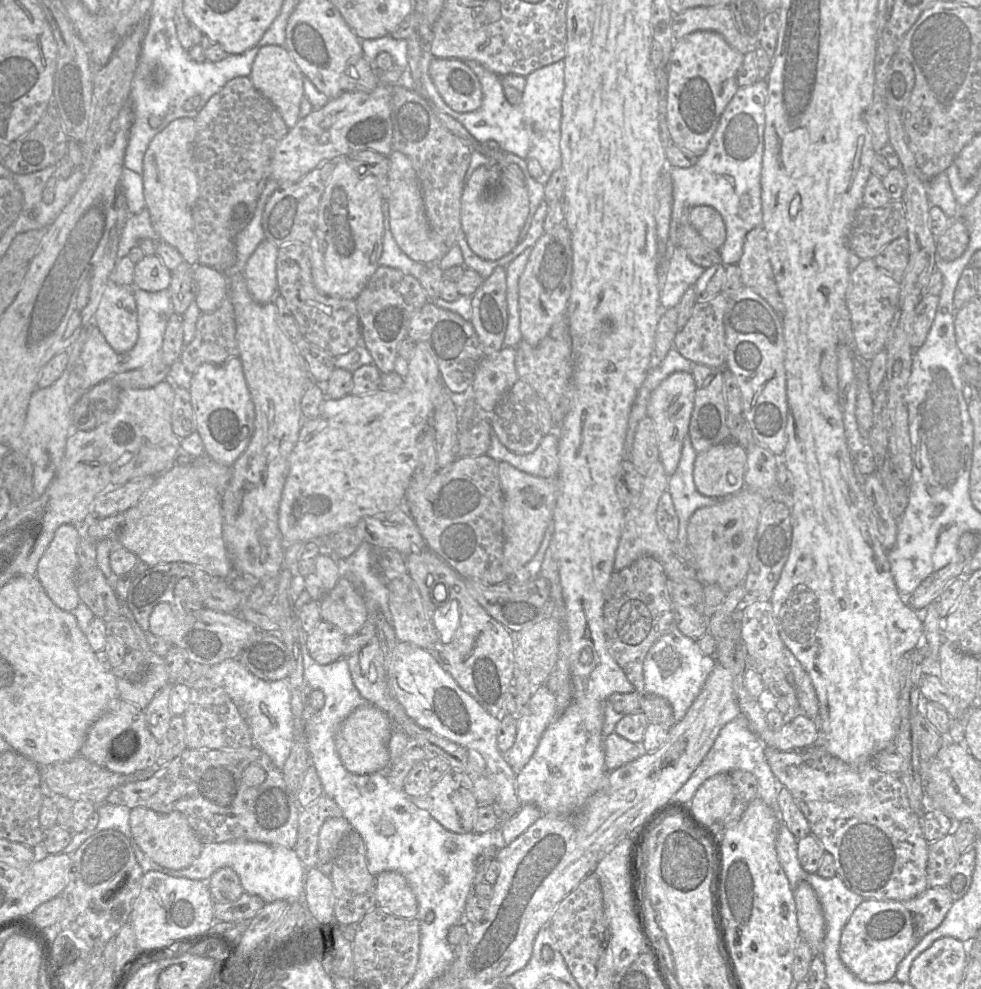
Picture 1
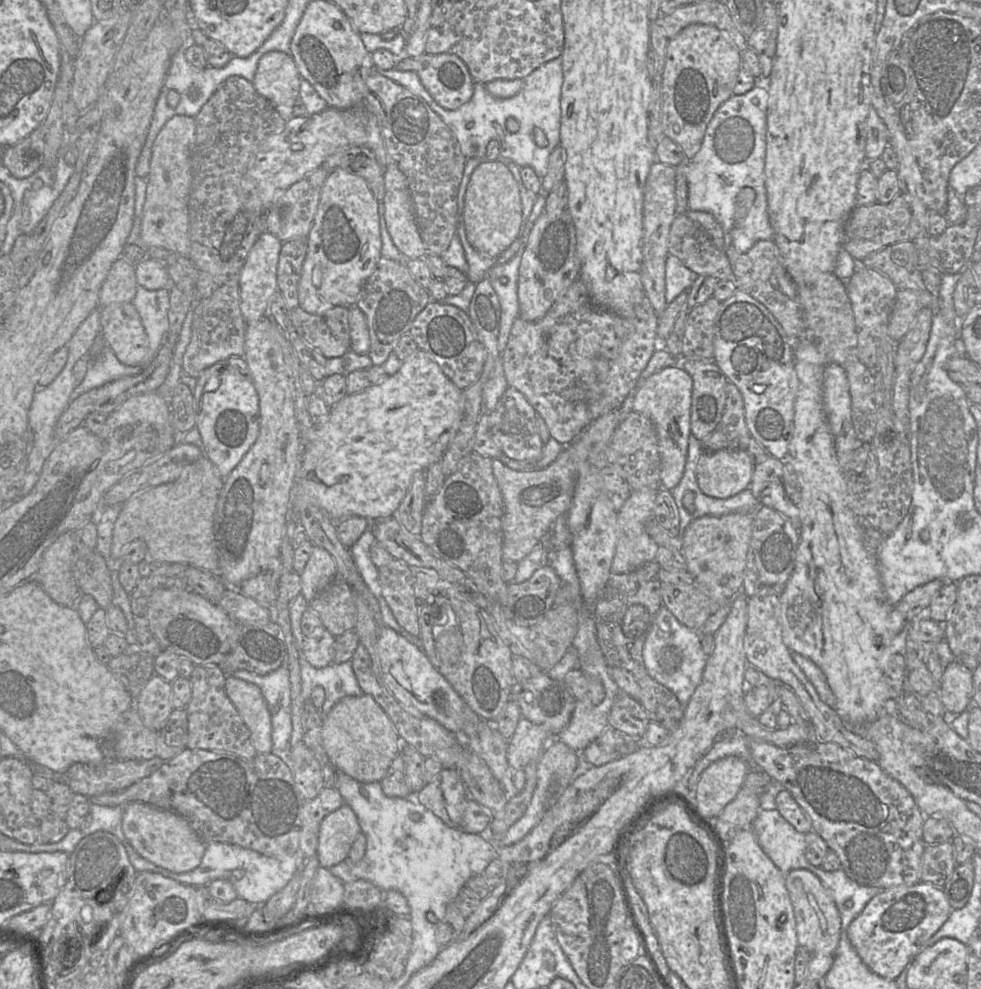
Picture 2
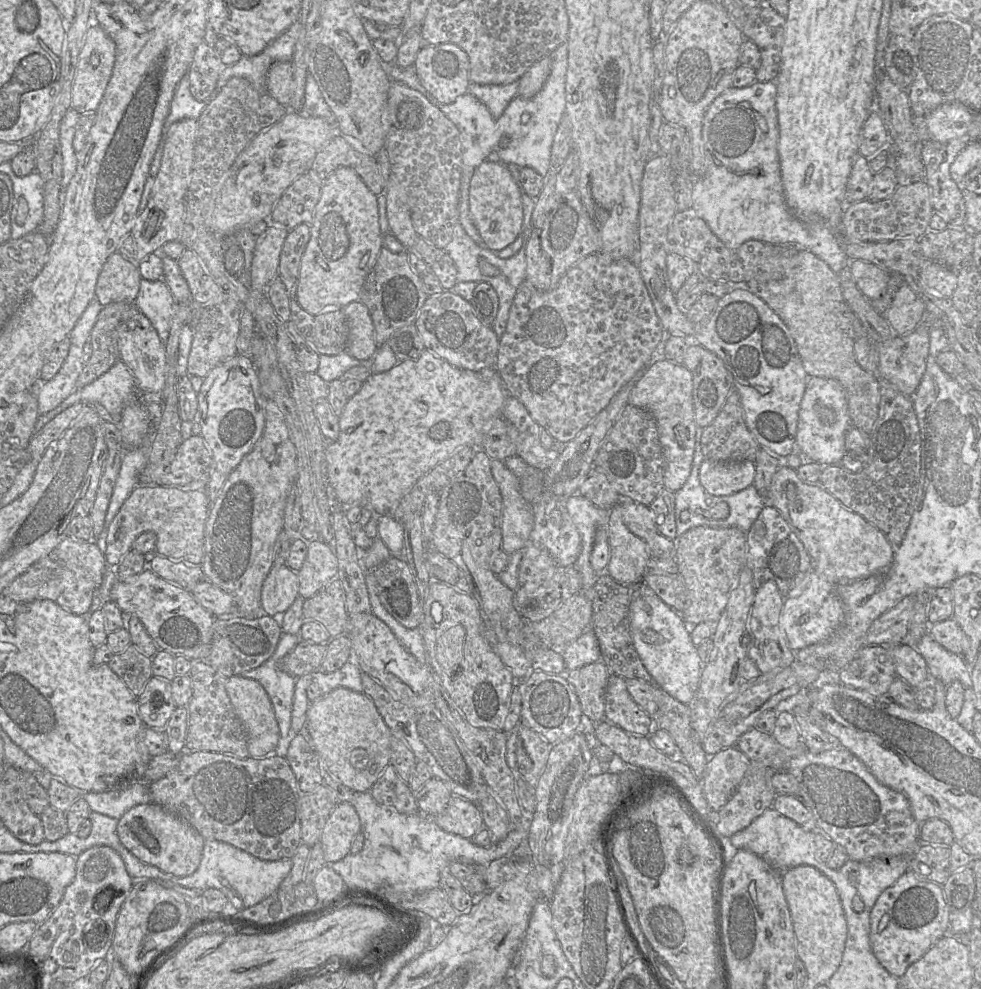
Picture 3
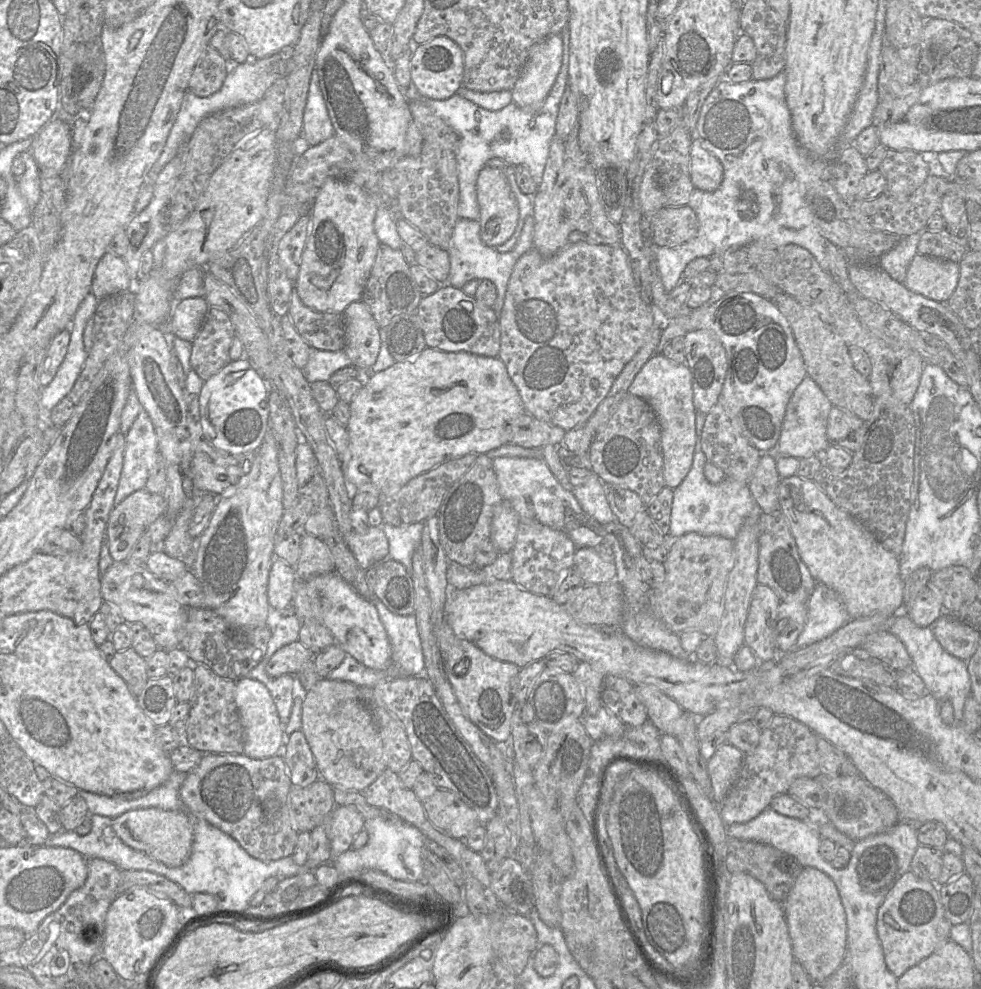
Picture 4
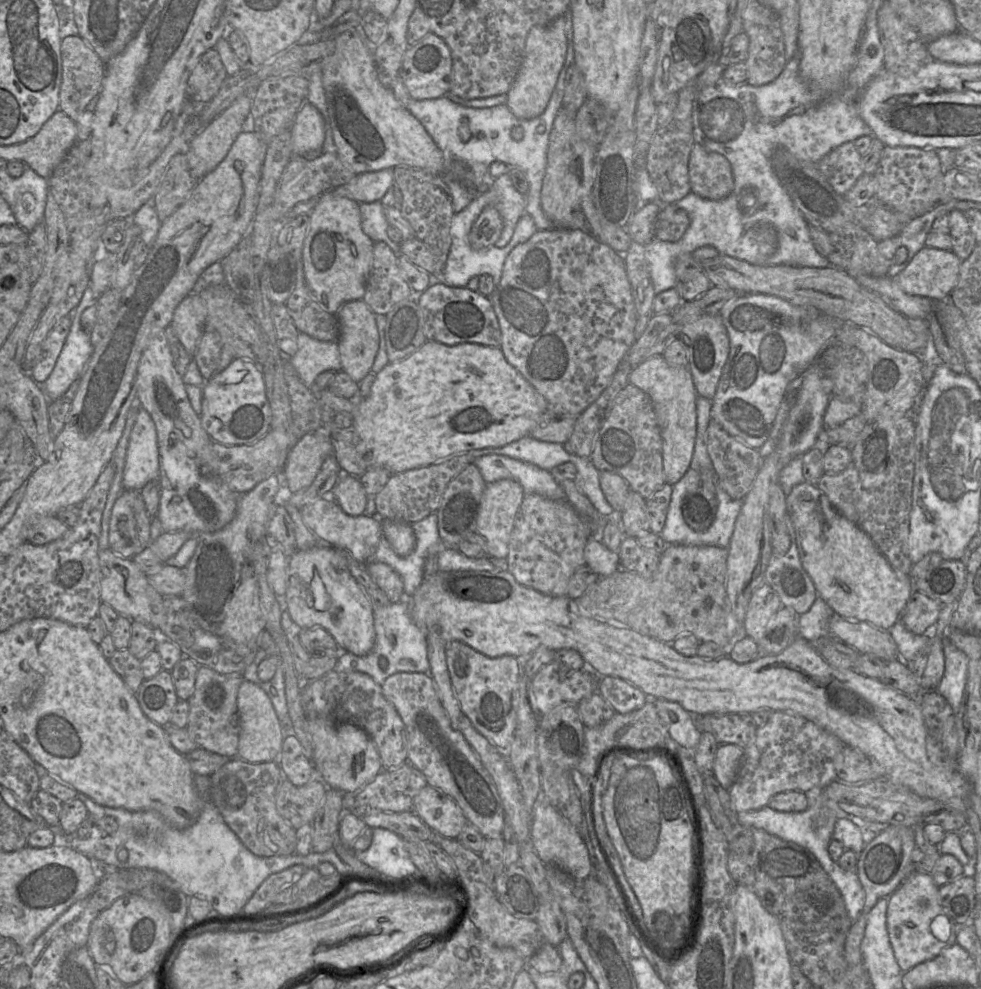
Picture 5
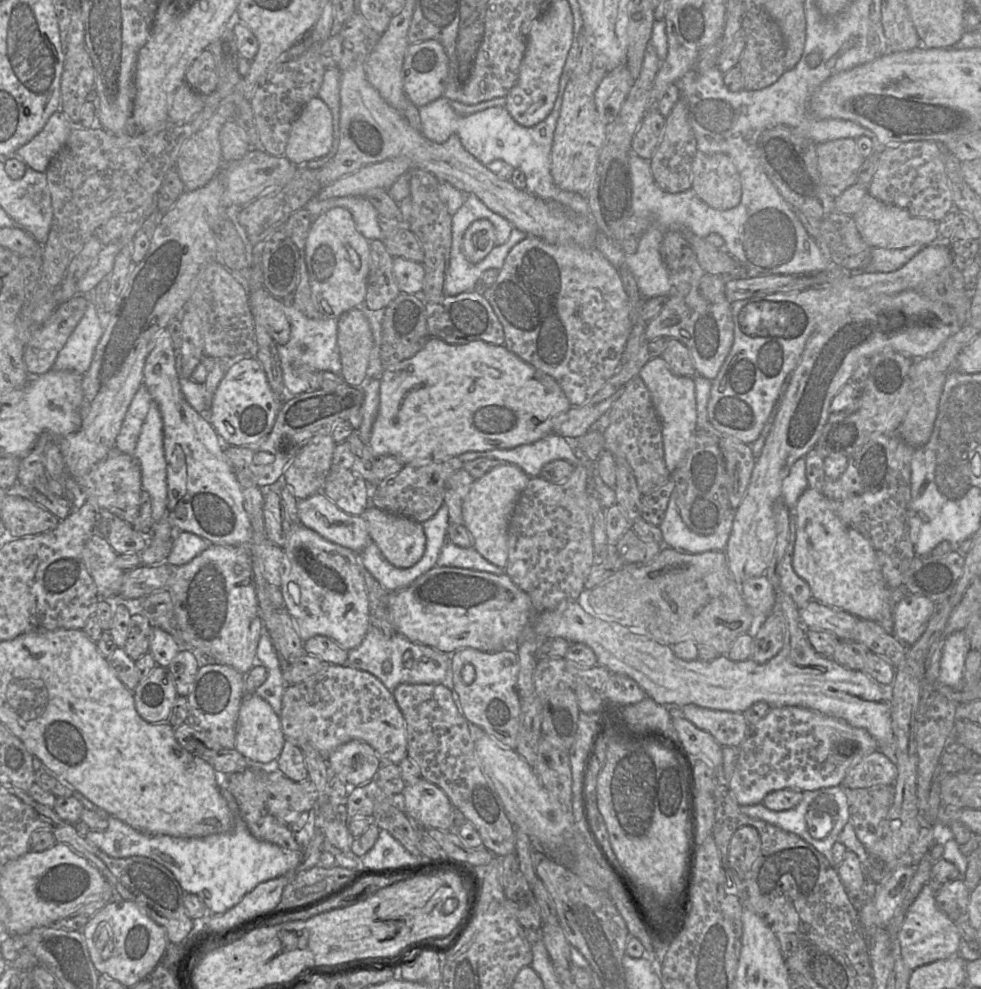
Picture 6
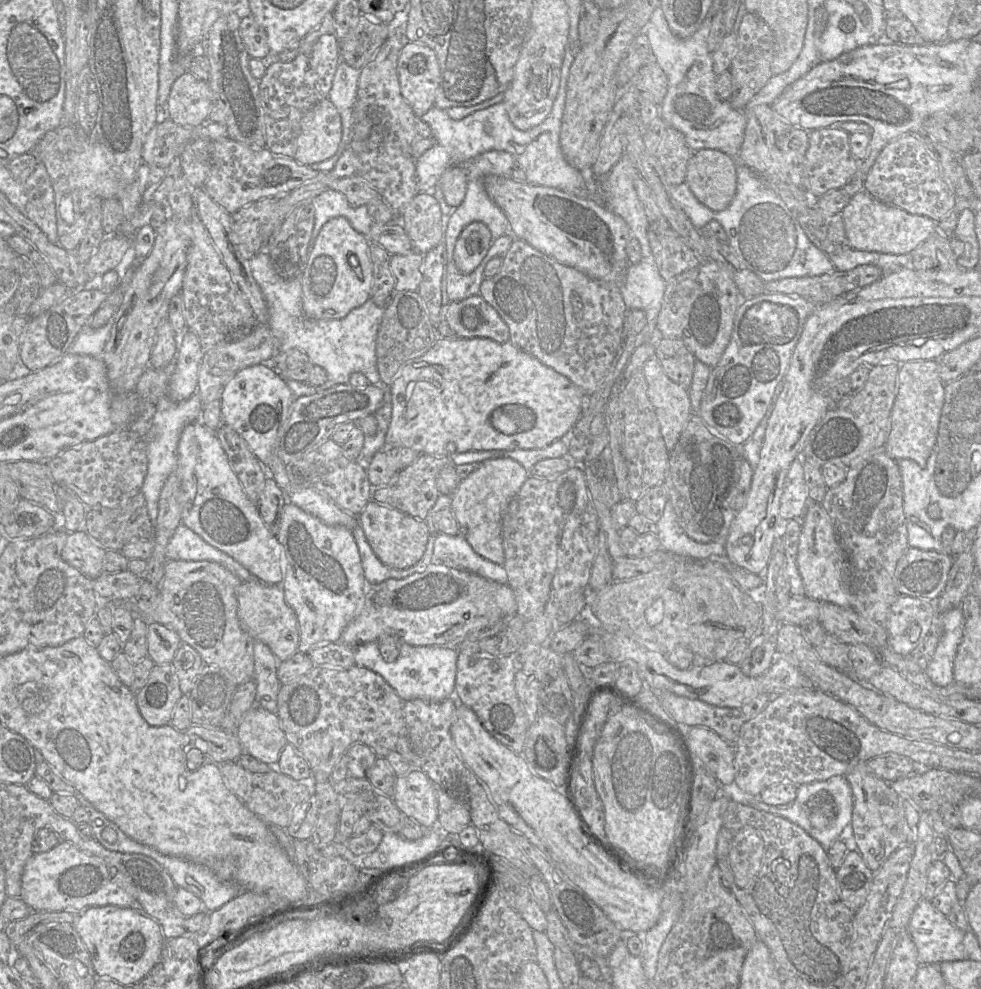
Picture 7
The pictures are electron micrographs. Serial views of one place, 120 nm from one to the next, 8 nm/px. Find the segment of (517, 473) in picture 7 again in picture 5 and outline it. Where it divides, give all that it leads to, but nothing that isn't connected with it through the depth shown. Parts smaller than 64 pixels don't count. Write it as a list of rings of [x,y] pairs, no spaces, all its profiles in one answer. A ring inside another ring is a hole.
[[[502,479],[486,485],[478,510],[476,533],[485,540],[487,557],[508,557],[515,518],[524,496],[525,493],[522,486],[512,479]]]

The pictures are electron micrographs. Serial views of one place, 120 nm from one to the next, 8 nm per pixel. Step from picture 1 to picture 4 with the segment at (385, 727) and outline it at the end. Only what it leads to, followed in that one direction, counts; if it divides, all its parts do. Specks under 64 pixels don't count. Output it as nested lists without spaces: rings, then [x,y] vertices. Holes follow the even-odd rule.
[[[320,678],[310,690],[307,692],[302,692],[302,732],[304,733],[312,754],[315,758],[320,778],[328,782],[333,788],[363,792],[387,768],[387,765],[385,763],[385,753],[383,749],[382,738],[371,711],[361,701],[359,689],[360,687],[352,684],[351,682]]]

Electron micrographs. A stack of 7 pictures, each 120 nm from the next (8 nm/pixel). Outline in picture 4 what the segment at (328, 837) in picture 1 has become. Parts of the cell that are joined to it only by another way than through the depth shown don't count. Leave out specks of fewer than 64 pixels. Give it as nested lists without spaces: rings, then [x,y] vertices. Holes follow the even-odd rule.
[[[336,805],[329,818],[329,840],[333,856],[351,849],[365,819],[353,806]]]

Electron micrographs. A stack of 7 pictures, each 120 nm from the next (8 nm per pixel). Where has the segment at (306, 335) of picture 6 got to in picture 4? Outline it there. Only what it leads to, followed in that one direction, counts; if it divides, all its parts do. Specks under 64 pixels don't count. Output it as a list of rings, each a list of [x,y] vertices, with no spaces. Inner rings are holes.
[[[310,347],[310,355],[303,373],[311,384],[316,381],[328,381],[339,369],[352,365],[344,350],[326,351]]]

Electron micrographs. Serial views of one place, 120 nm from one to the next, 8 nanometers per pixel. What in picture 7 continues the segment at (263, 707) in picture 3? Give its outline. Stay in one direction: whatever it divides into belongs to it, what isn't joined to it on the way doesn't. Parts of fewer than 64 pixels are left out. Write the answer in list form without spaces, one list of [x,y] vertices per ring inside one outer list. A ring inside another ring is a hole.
[[[255,705],[243,716],[236,729],[243,753],[275,766],[287,744],[285,733],[276,713]]]

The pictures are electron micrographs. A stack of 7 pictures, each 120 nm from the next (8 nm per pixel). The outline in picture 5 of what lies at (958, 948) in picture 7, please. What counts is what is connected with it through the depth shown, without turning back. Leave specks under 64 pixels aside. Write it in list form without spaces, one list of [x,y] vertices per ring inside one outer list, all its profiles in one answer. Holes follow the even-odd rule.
[[[915,871],[903,881],[888,897],[886,924],[890,943],[902,972],[938,956],[945,948],[956,943],[956,923],[949,918],[950,936],[946,941],[937,939],[932,933],[931,925],[934,919],[945,915],[939,904],[939,887],[931,874]]]

